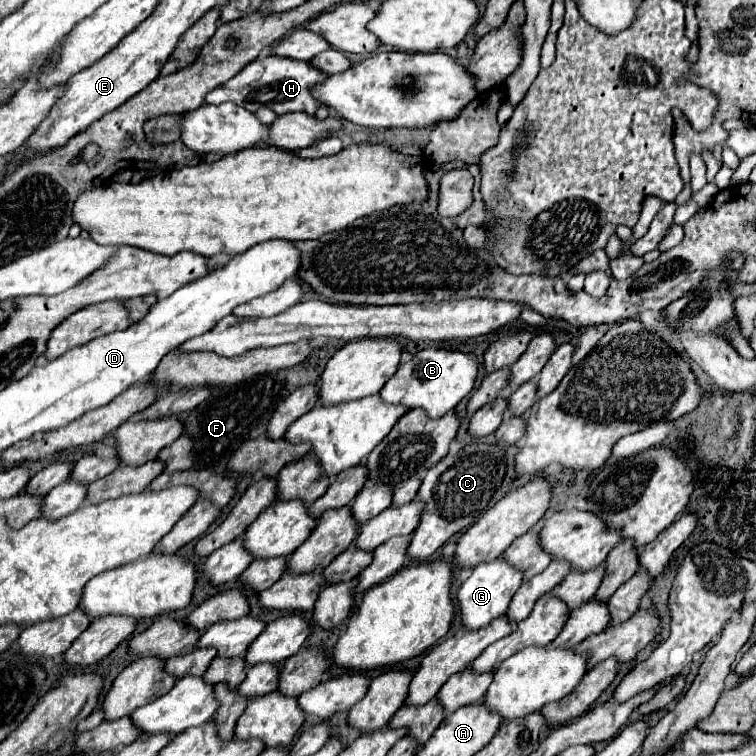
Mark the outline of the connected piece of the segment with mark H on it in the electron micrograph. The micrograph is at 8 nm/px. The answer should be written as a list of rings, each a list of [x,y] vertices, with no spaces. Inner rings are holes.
[[[263,54],[249,62],[235,78],[229,82],[221,84],[209,96],[205,98],[207,104],[223,104],[223,102],[235,102],[243,108],[255,110],[257,106],[265,106],[277,114],[287,114],[287,112],[309,112],[315,114],[321,102],[313,96],[313,88],[323,84],[327,80],[327,72],[315,68],[307,60],[293,60],[285,56],[273,56],[273,54]]]

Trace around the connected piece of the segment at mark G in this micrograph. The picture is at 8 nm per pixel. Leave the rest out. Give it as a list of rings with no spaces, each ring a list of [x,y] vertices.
[[[501,558],[477,566],[473,570],[473,574],[457,590],[457,610],[461,614],[463,626],[467,630],[479,630],[479,628],[485,628],[491,620],[505,616],[507,606],[509,606],[513,594],[517,592],[517,588],[521,586],[521,582],[523,582],[521,572],[515,570],[513,566],[505,564]]]

